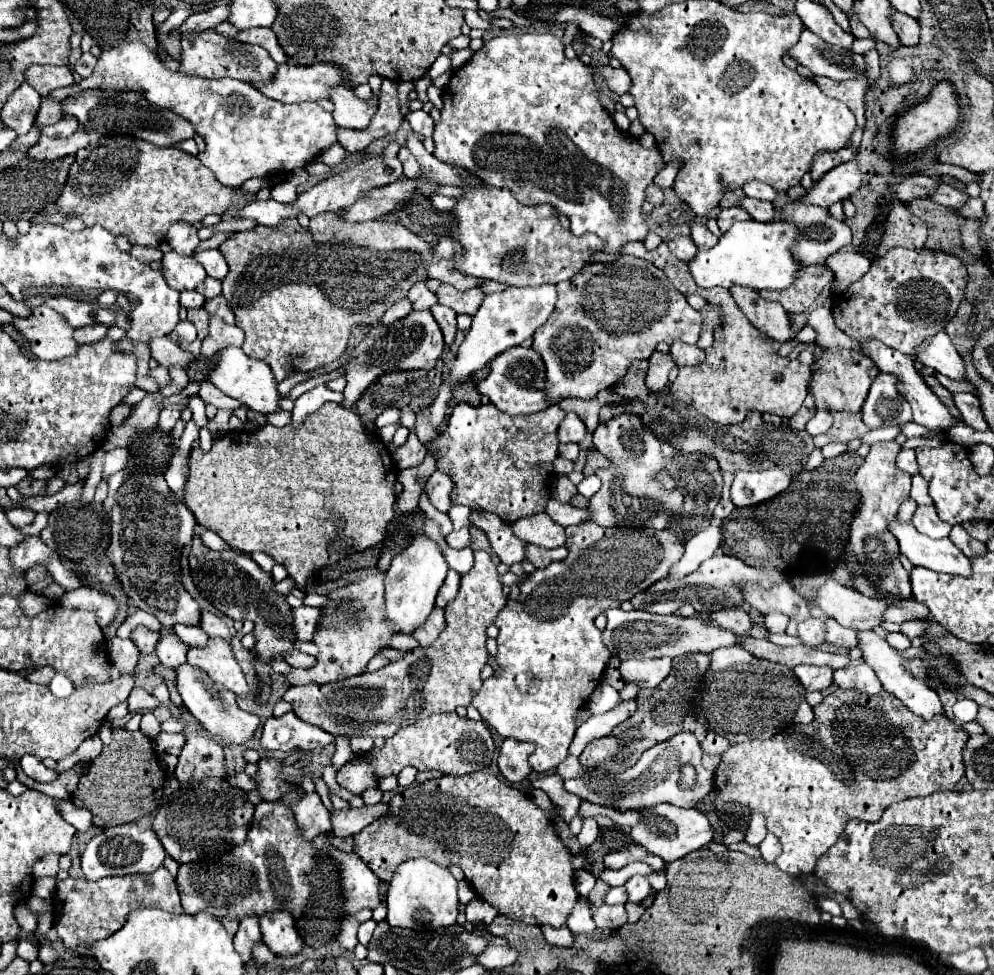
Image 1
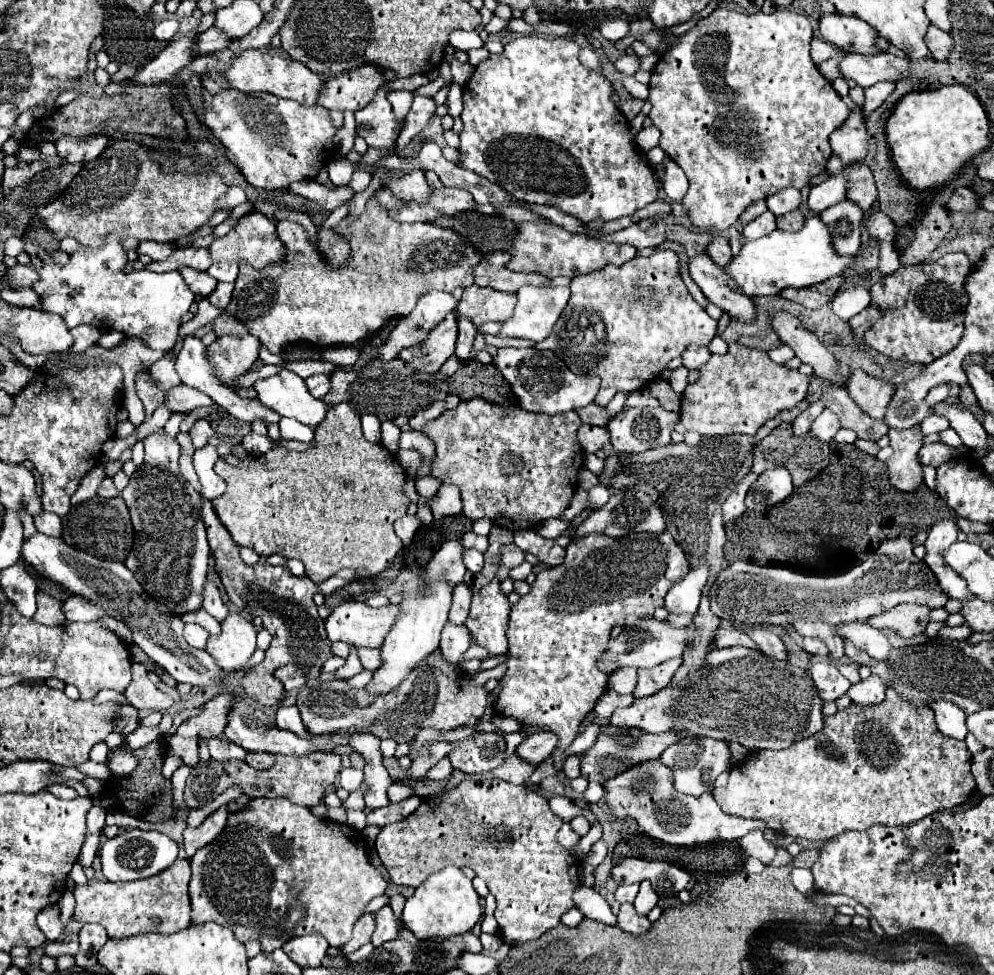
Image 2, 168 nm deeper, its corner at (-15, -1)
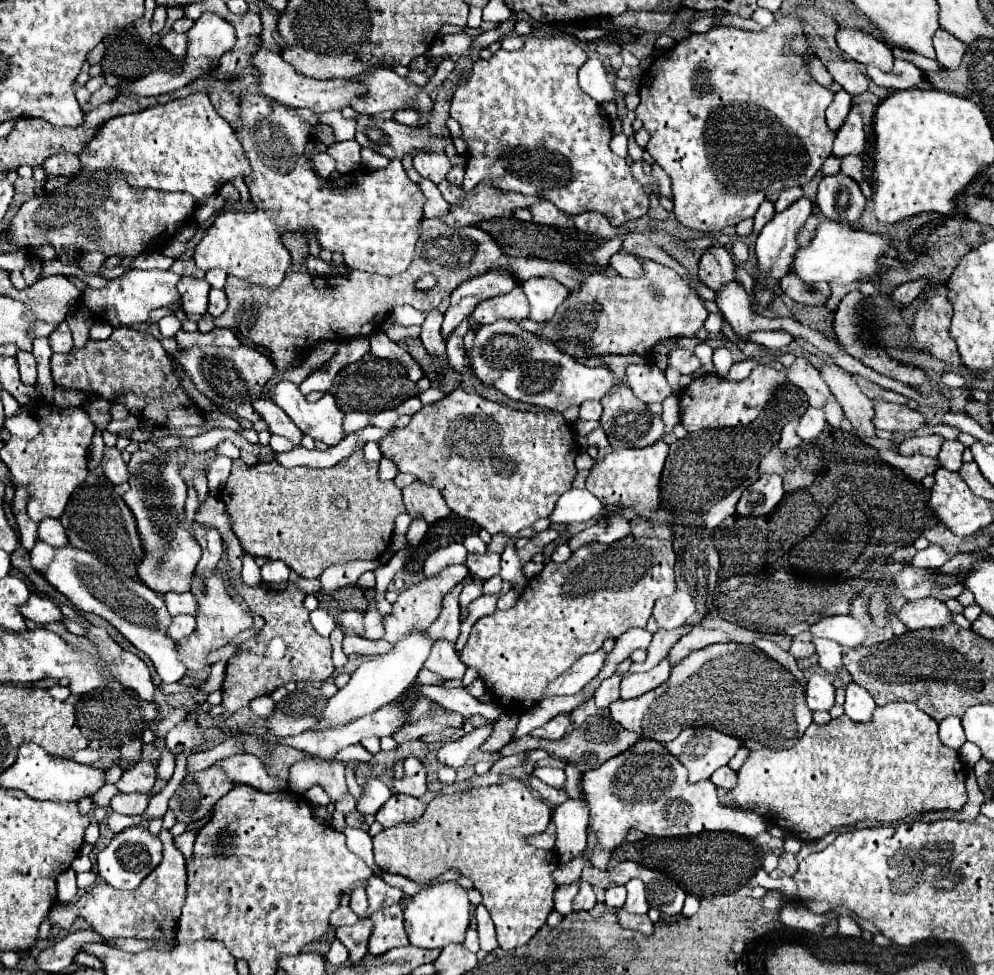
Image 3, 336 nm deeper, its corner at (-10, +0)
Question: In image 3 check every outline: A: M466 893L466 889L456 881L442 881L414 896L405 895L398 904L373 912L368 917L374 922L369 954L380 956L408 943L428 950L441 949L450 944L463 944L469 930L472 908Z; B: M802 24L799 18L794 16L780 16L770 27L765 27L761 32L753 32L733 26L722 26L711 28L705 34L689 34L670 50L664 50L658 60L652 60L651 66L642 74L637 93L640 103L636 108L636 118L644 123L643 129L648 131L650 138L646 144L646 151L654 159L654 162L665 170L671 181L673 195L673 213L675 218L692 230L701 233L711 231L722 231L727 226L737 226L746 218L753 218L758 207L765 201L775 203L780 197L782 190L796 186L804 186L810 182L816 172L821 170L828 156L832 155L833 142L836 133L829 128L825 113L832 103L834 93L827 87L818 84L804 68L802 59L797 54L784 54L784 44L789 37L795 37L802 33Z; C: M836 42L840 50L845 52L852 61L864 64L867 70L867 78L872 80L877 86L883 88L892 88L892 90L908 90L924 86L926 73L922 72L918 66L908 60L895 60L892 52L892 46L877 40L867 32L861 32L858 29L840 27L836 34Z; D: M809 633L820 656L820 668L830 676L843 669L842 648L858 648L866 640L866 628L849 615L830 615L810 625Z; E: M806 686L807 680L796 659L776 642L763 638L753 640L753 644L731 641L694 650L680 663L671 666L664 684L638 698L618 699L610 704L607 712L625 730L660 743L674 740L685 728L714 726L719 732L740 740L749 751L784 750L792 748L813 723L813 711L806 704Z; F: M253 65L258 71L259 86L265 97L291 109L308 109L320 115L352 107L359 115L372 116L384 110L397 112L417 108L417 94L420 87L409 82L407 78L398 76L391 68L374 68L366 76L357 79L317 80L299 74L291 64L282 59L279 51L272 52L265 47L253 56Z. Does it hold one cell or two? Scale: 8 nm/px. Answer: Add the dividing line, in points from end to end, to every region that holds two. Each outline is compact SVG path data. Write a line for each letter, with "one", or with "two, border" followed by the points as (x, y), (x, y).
A: two, border (411, 896), (408, 903), (402, 909), (404, 930), (409, 942)
B: one
C: two, border (895, 60), (892, 69), (887, 72), (883, 72), (874, 66), (866, 67)
D: two, border (812, 637), (829, 638), (839, 646)
E: two, border (752, 645), (755, 645), (785, 667), (804, 687)
F: two, border (362, 78), (361, 80), (366, 90), (350, 104), (351, 106)

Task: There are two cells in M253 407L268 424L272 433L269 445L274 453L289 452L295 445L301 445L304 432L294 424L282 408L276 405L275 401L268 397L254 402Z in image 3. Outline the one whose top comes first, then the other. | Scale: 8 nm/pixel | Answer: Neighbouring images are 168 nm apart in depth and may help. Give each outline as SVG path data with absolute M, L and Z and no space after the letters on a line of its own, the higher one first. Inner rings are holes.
M268 397L265 400L254 402L253 407L260 414L261 419L268 424L272 434L283 436L287 440L291 440L294 445L301 445L304 432L294 424L294 421L286 415L282 408L276 405L275 401Z
M272 434L269 445L274 453L289 452L292 448L295 448L291 440L287 440L287 438L276 434Z

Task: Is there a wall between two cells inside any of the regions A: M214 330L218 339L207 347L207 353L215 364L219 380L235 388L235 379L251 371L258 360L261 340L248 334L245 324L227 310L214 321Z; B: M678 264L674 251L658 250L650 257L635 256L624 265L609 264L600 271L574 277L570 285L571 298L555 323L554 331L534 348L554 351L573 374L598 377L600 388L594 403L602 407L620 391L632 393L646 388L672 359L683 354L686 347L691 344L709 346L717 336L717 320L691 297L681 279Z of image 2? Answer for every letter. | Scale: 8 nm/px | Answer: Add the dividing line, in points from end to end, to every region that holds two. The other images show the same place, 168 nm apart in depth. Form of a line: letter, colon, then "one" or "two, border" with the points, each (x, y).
A: two, border (247, 334), (226, 333), (218, 336)
B: one

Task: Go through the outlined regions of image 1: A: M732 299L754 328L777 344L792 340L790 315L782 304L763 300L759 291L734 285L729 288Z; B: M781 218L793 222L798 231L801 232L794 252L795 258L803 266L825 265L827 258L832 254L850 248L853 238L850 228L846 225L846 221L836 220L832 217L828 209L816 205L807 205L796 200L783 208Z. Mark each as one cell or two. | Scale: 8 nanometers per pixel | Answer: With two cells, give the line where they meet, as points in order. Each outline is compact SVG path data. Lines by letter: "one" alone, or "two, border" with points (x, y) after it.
A: one
B: one

